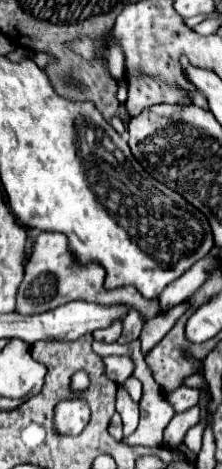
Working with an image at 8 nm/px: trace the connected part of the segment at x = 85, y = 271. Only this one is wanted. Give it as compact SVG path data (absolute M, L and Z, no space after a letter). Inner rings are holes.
M42 231L34 237L32 257L24 269L24 279L16 297L16 311L20 315L36 315L36 313L44 313L64 303L80 299L80 301L90 301L90 303L94 301L100 305L126 303L130 309L144 313L146 319L152 319L158 315L158 301L144 299L134 287L120 287L120 289L108 291L102 285L102 277L104 277L104 267L100 263L94 263L94 261L78 263L78 259L74 259L68 247L68 239L62 233Z

